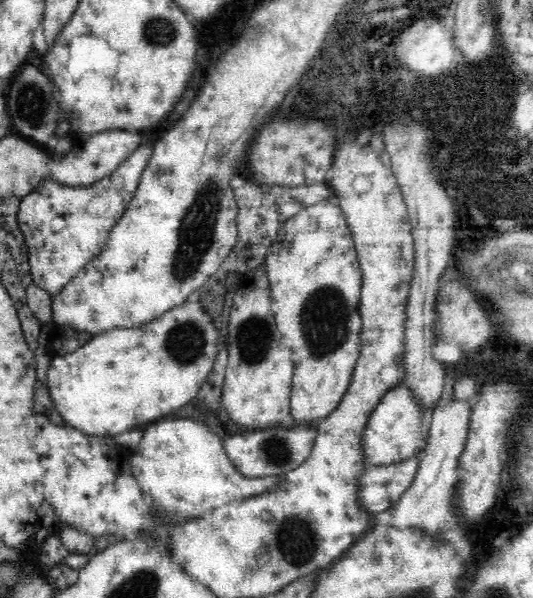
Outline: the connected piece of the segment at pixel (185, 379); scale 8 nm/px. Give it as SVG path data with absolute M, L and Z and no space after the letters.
M196 292L186 298L186 303L170 309L152 323L130 329L114 328L95 334L92 341L86 342L86 345L72 353L66 353L64 356L52 355L47 373L48 392L54 401L55 410L62 416L66 425L75 427L85 434L114 437L132 427L156 421L166 413L180 409L182 405L192 401L208 378L208 373L212 372L217 355L218 325L214 322L210 310L202 305L202 300L198 301Z

